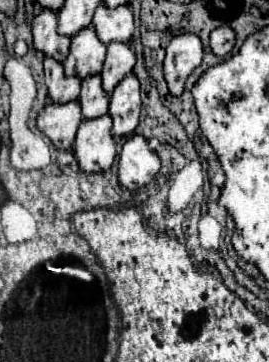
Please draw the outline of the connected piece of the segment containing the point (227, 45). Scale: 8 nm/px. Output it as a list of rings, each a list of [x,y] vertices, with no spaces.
[[[219,26],[211,32],[211,50],[217,56],[227,56],[233,50],[235,34],[229,26]]]

